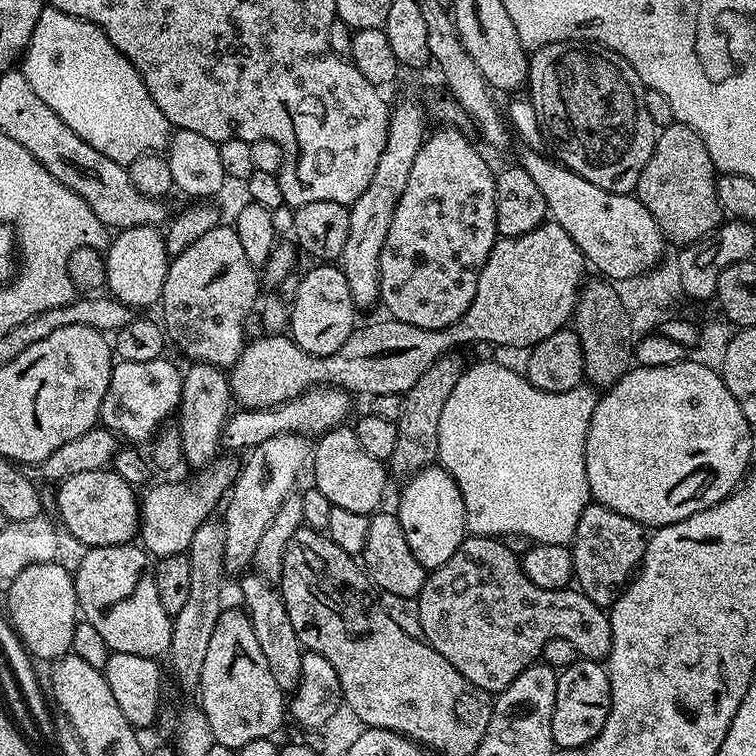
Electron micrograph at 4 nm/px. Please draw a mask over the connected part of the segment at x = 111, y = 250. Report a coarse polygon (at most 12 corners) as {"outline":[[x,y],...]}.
{"outline":[[156,226],[122,228],[107,291],[133,310],[159,301],[170,263]]}

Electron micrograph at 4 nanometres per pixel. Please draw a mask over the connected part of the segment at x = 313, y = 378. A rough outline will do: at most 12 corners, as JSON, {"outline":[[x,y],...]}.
{"outline":[[555,222],[497,239],[466,314],[391,318],[230,370],[245,409],[317,386],[403,396],[459,344],[531,350],[573,319],[584,255]]}

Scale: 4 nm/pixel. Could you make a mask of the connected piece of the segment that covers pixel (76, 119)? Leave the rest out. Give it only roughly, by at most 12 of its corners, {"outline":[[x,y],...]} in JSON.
{"outline":[[45,6],[35,93],[117,166],[170,121],[97,24]]}

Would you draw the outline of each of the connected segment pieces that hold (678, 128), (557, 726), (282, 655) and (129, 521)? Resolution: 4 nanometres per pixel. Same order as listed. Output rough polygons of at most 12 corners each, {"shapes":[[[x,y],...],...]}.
{"shapes":[[[657,135],[634,195],[676,246],[722,223],[702,138]],[[601,661],[559,669],[552,742],[582,748],[606,726]],[[263,576],[240,584],[274,682],[285,694],[302,678],[305,649],[284,599]],[[108,468],[55,489],[63,531],[88,548],[131,544],[133,485]]]}

